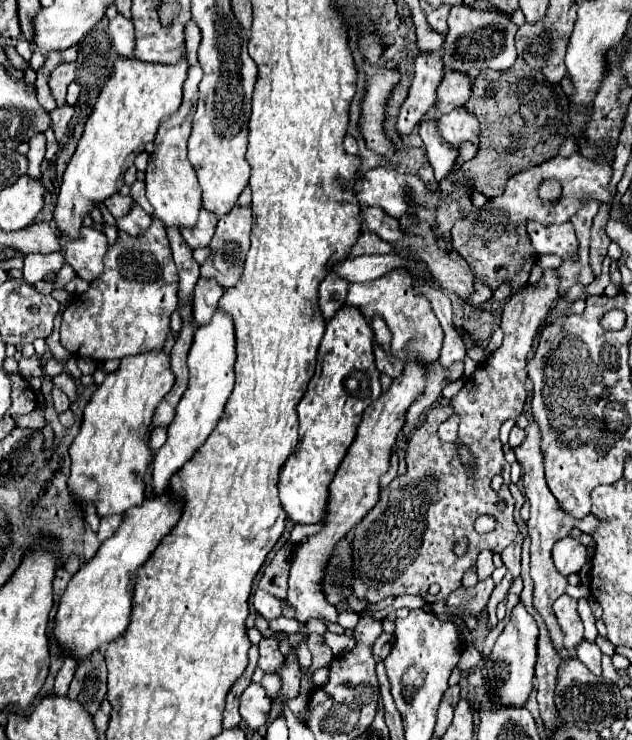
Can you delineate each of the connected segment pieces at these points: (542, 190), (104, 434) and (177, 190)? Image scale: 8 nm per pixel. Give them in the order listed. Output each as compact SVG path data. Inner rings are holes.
M548 179L538 185L538 193L540 193L540 199L544 201L558 201L562 195L562 185L558 179Z
M164 349L154 353L138 353L124 357L116 371L108 373L104 383L92 393L86 409L80 433L70 445L72 475L68 485L78 499L92 499L98 515L124 513L144 501L146 491L142 475L146 473L152 451L148 449L148 427L156 405L174 385L174 373L170 369L170 355Z
M196 63L188 71L188 79L184 83L184 99L178 113L172 113L162 121L156 137L154 151L148 159L146 167L146 197L154 207L154 217L158 217L166 227L194 227L198 213L202 209L202 191L196 179L196 173L186 157L186 143L192 129L194 105L198 101L198 83L202 79L202 67Z

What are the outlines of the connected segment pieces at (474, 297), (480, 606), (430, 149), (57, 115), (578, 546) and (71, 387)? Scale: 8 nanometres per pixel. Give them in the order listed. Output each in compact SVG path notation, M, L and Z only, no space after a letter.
M476 281L476 283L474 283L474 289L476 289L476 291L470 295L470 303L472 303L472 305L482 305L482 303L490 301L492 291L490 291L486 285L482 285L480 281Z
M492 577L478 581L474 587L458 587L454 593L450 593L450 597L446 597L446 607L448 607L448 615L450 617L458 617L462 619L464 615L474 615L478 617L484 609L486 603L490 599L490 593L494 589L494 581Z
M426 121L420 125L420 137L426 147L426 155L430 161L430 167L434 169L434 179L442 181L448 177L452 171L456 171L456 159L458 159L458 149L450 147L446 139L436 129L436 121Z
M67 103L62 107L54 109L52 113L52 131L56 135L56 139L62 139L62 135L66 133L68 121L74 116L74 107L69 106Z
M572 537L560 539L552 549L554 565L562 575L578 573L582 569L582 565L586 563L586 557L588 557L586 547L582 543L578 543L576 539L572 539Z
M62 371L62 373L56 375L56 377L52 377L52 383L54 383L58 389L62 389L62 391L68 395L70 401L76 401L76 383L72 381L72 377L70 377L66 371Z

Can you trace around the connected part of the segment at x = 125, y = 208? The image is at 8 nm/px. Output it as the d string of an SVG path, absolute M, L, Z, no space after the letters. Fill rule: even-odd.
M116 193L114 197L106 199L104 205L106 205L106 209L118 219L118 217L122 217L122 215L126 215L126 213L130 211L130 207L132 207L132 197L130 197L130 195L120 195L120 193Z

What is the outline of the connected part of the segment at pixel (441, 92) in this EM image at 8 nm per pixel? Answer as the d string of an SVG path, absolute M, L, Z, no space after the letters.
M448 71L438 87L438 111L450 113L456 107L462 107L472 93L472 77L468 73Z

